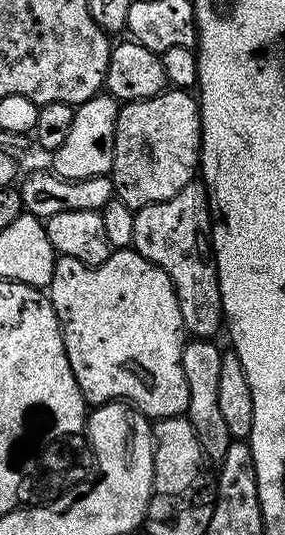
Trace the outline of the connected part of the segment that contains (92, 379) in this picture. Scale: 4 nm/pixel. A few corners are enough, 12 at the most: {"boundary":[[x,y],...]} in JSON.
{"boundary":[[57,256],[50,296],[89,406],[187,410],[166,271]]}

